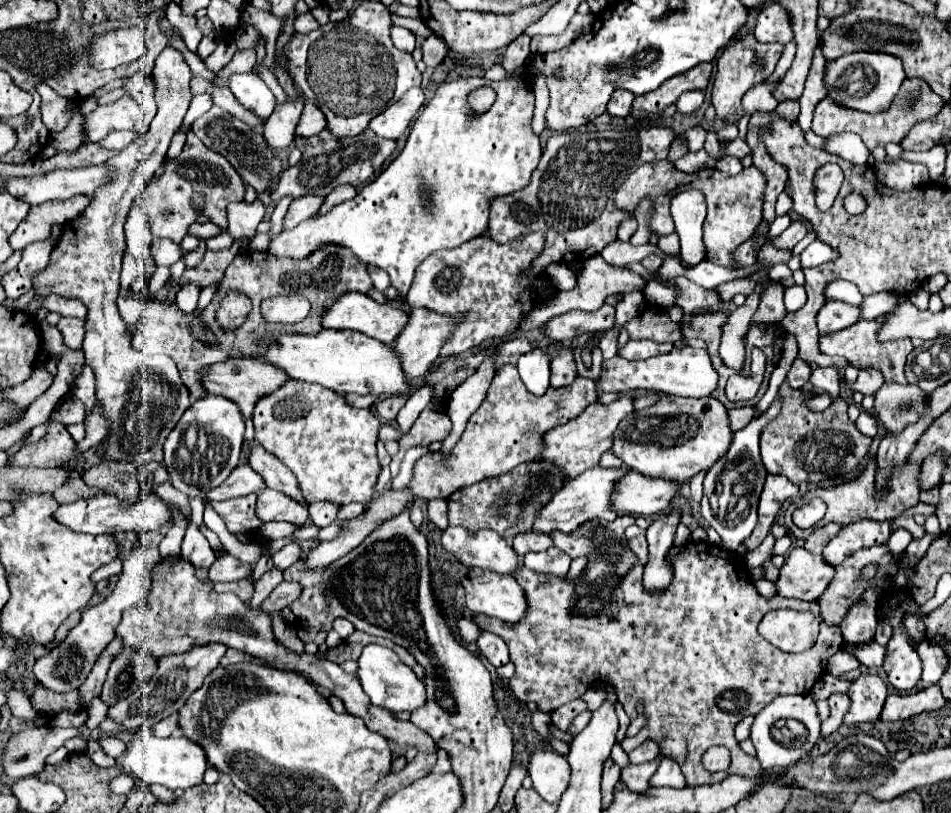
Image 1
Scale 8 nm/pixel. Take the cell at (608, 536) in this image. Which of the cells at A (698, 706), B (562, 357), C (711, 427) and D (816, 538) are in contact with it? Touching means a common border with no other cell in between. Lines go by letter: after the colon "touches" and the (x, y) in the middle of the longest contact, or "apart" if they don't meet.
A: touches (612, 588)
B: apart
C: apart
D: apart

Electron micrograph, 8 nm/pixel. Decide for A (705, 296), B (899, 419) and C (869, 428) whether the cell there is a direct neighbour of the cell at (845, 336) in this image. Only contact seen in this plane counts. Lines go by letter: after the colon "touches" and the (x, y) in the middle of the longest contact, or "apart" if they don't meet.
A: apart
B: touches (896, 381)
C: apart

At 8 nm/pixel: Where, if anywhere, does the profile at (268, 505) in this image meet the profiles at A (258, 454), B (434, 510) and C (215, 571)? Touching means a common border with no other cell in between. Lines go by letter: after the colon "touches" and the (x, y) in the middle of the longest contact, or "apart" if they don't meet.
A: touches (286, 495)
B: apart
C: apart

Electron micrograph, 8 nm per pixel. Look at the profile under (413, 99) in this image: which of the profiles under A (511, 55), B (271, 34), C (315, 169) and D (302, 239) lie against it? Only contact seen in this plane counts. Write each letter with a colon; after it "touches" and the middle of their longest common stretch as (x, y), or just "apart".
A: apart
B: apart
C: touches (380, 136)
D: touches (418, 112)

